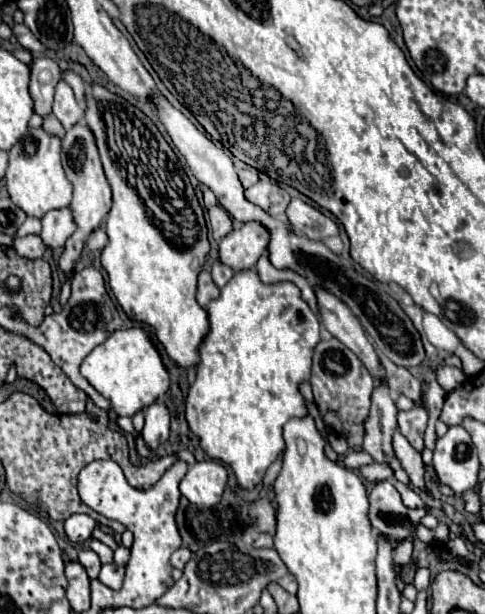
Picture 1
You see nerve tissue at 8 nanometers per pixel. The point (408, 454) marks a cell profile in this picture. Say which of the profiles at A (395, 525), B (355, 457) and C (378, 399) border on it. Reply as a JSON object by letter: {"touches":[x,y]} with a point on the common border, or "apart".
{"A":"apart","B":"apart","C":{"touches":[397,458]}}

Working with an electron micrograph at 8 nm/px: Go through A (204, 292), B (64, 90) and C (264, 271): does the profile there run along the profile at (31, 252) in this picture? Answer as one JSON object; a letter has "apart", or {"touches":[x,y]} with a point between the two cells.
{"A":"apart","B":"apart","C":"apart"}

